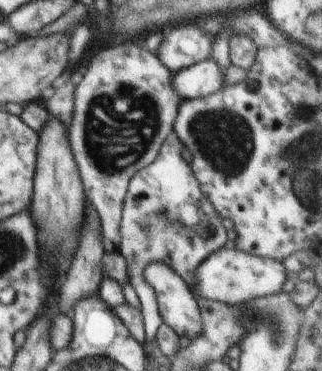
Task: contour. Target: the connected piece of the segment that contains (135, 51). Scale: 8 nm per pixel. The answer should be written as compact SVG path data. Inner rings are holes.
M137 44L101 46L89 56L89 66L84 66L83 80L76 86L74 112L69 131L73 158L77 162L86 198L100 218L104 252L116 252L121 242L120 222L122 204L129 181L144 166L149 166L163 146L165 138L173 132L181 99L173 92L173 73L161 64L154 53L143 51Z

